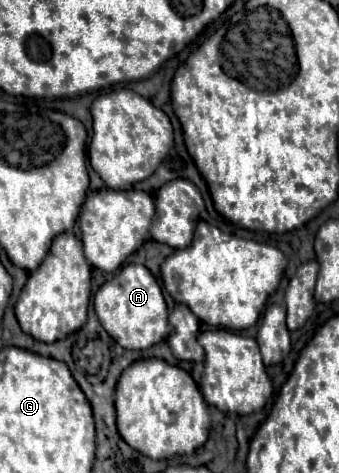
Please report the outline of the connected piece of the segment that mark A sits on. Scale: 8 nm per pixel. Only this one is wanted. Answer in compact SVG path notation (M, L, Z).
M124 265L114 279L106 281L94 295L94 309L106 333L124 349L148 349L168 337L168 311L162 289L144 265Z

